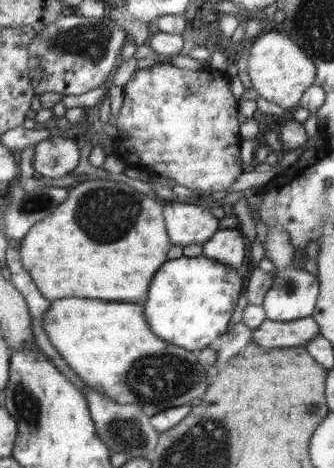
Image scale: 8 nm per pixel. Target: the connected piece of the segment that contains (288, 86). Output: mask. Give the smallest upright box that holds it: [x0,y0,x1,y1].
[244,26,317,111]

